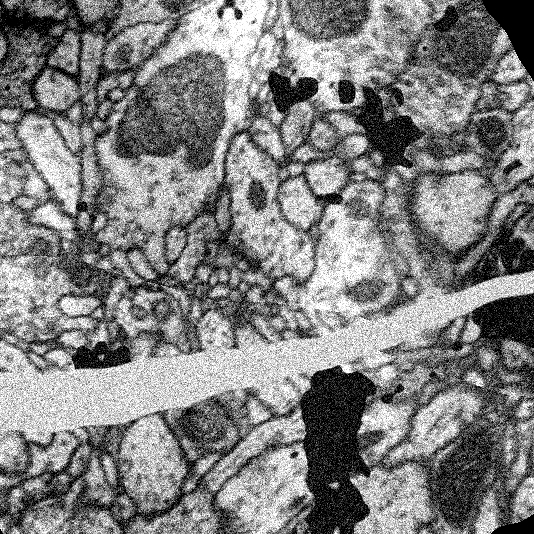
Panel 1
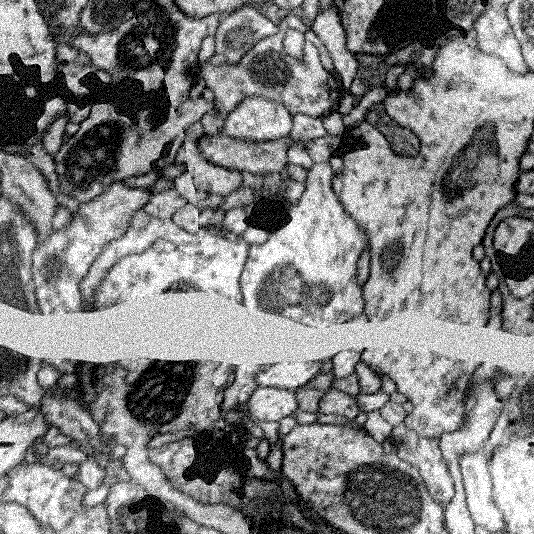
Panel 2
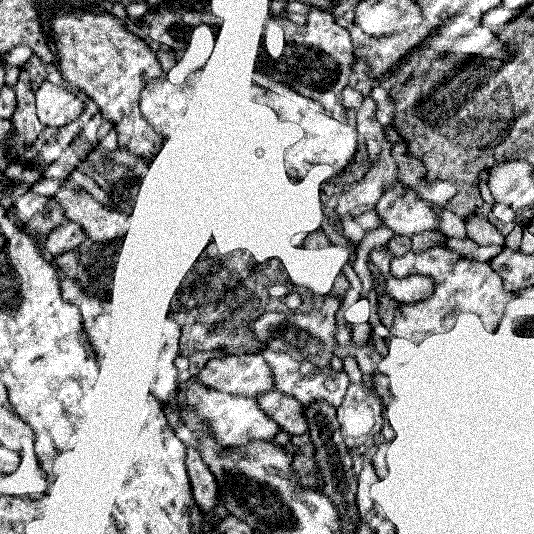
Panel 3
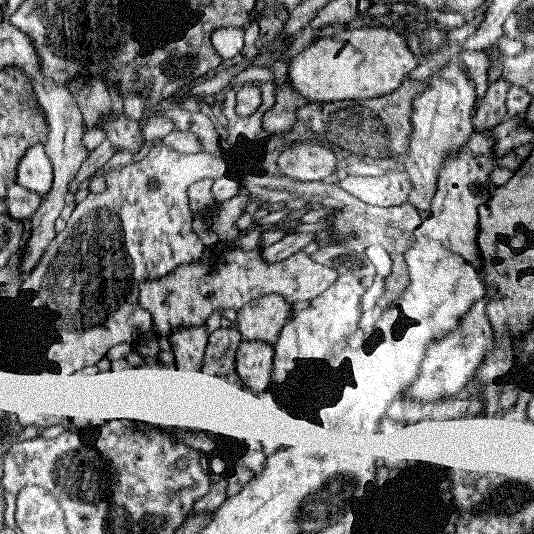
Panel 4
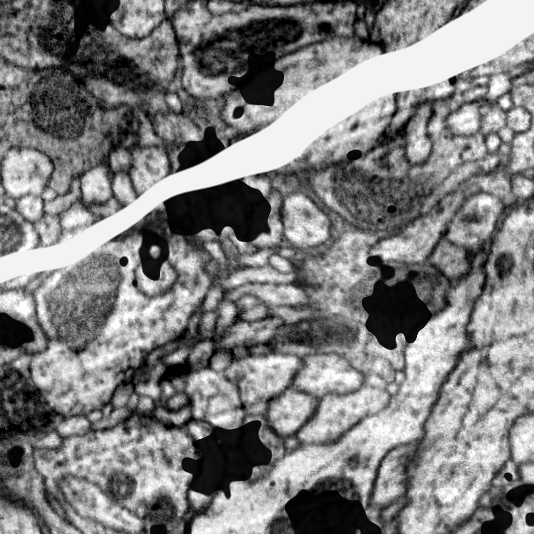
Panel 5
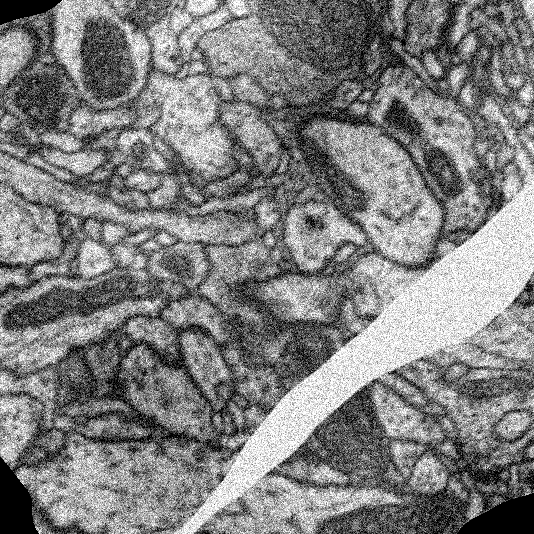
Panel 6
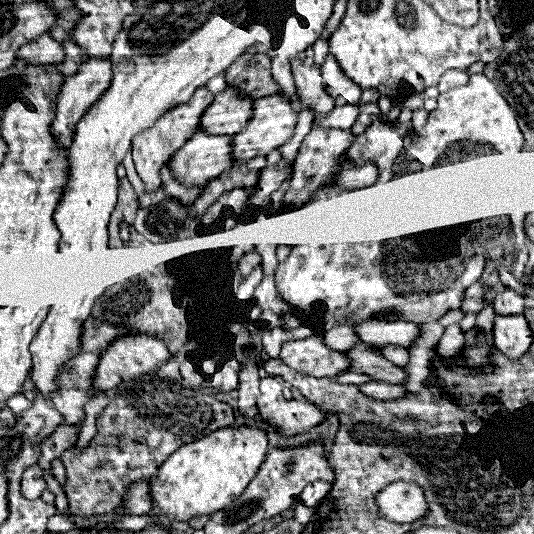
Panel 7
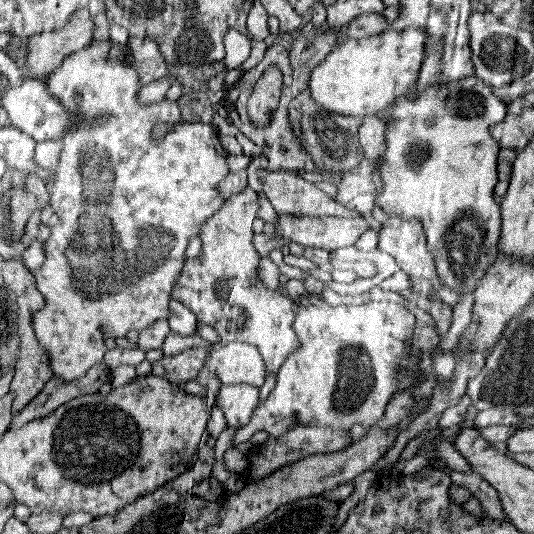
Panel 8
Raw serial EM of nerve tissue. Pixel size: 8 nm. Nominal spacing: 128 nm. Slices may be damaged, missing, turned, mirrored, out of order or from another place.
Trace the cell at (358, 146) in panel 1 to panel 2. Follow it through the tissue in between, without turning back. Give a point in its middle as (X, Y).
(157, 380)

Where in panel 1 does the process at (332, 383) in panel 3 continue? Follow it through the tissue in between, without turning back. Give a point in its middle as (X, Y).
(296, 125)

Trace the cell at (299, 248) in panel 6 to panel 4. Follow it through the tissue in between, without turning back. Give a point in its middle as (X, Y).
(309, 163)

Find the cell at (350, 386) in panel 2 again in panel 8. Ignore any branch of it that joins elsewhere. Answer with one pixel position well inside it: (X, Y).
(174, 344)

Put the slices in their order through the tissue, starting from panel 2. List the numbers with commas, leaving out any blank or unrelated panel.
2, 8, 1, 4, 7, 5, 3, 6

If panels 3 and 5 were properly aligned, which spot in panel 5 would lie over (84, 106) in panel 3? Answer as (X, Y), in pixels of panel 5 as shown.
(439, 124)

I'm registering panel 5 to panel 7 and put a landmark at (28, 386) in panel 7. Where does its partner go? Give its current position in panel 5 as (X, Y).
(499, 210)

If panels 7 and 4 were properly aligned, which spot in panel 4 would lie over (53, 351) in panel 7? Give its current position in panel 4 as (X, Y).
(459, 213)

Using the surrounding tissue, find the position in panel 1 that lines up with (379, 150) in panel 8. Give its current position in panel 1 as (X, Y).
(218, 448)

